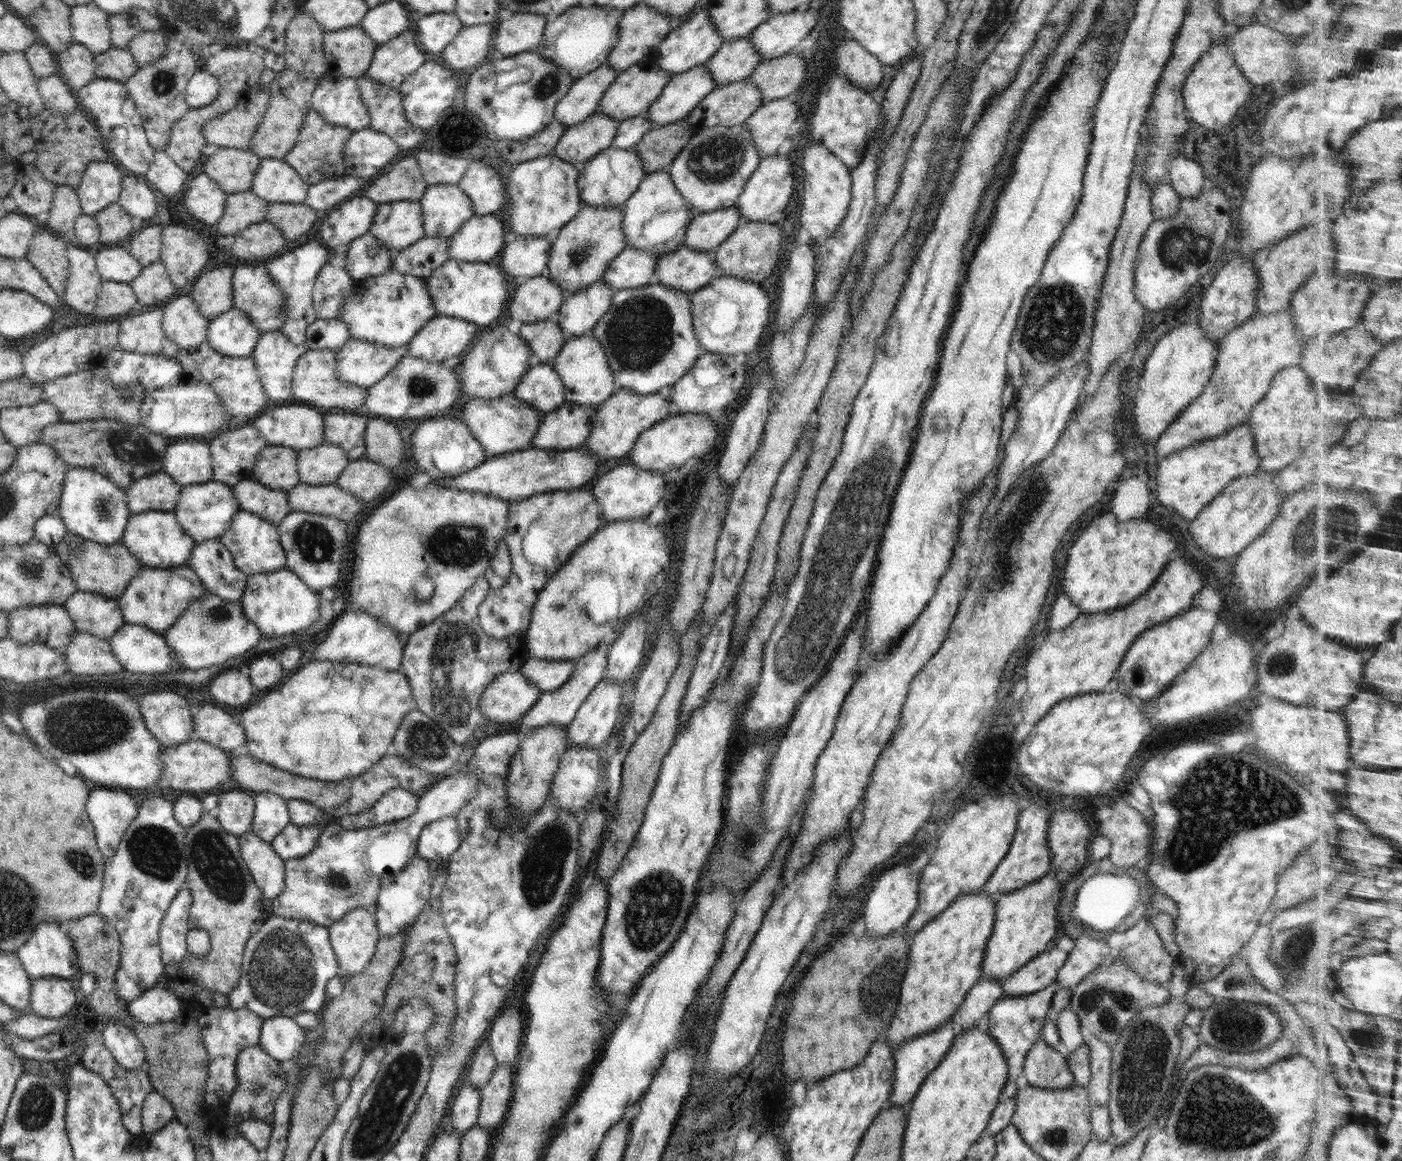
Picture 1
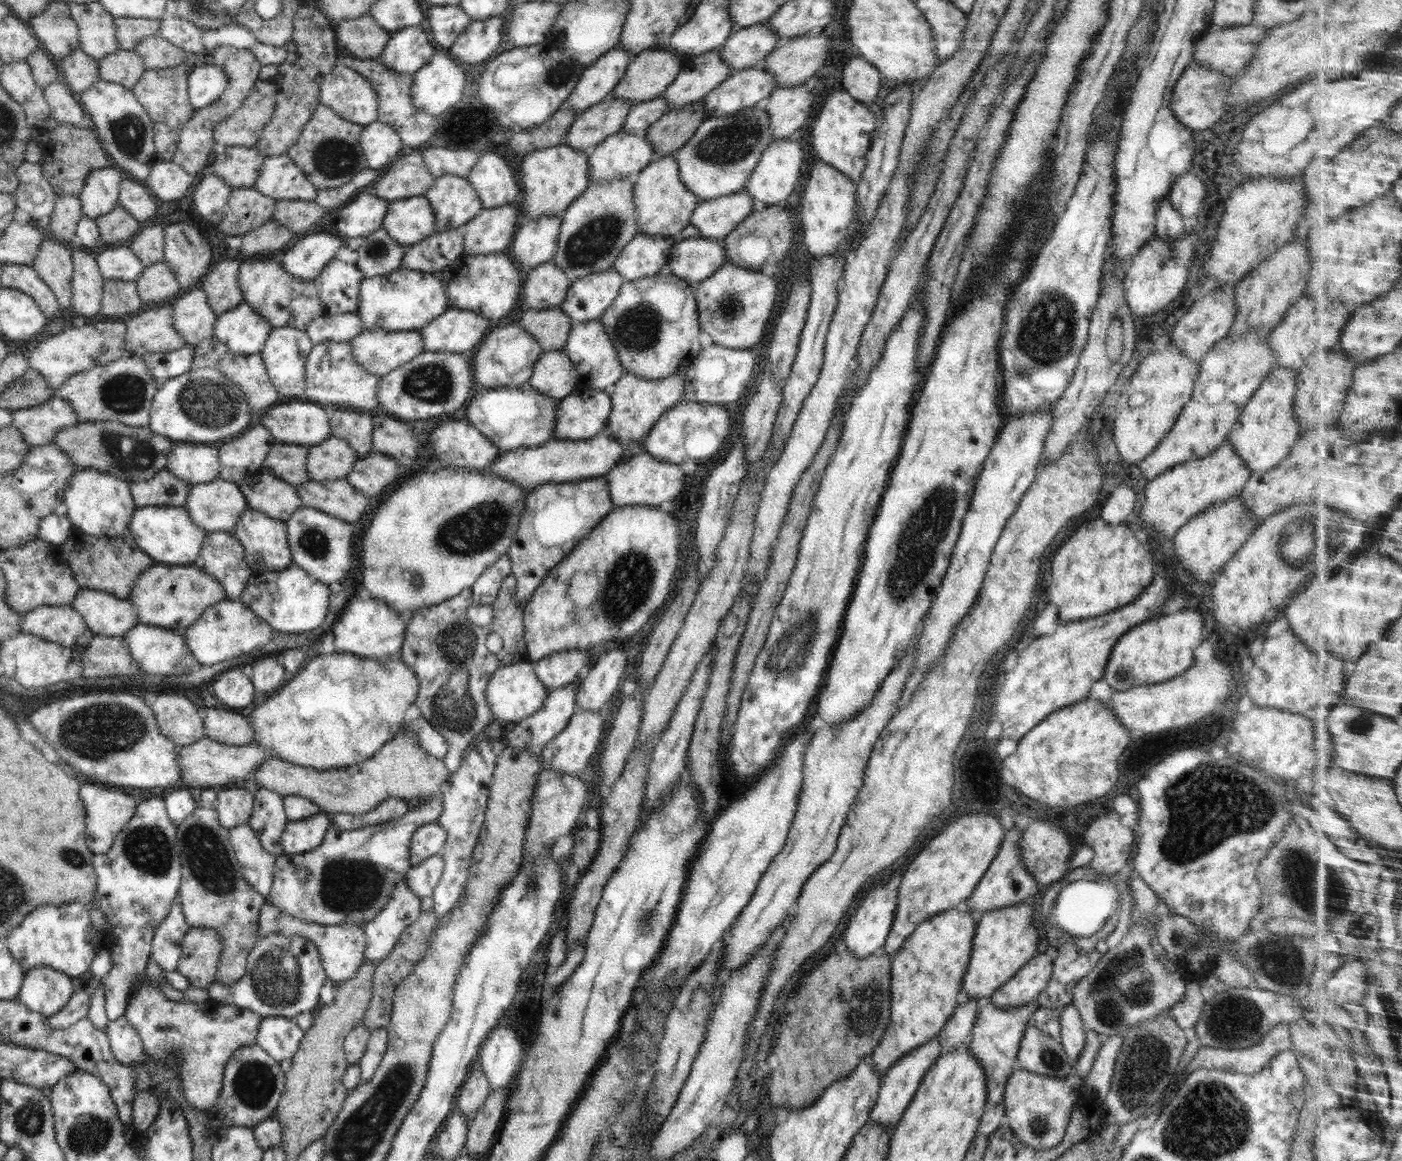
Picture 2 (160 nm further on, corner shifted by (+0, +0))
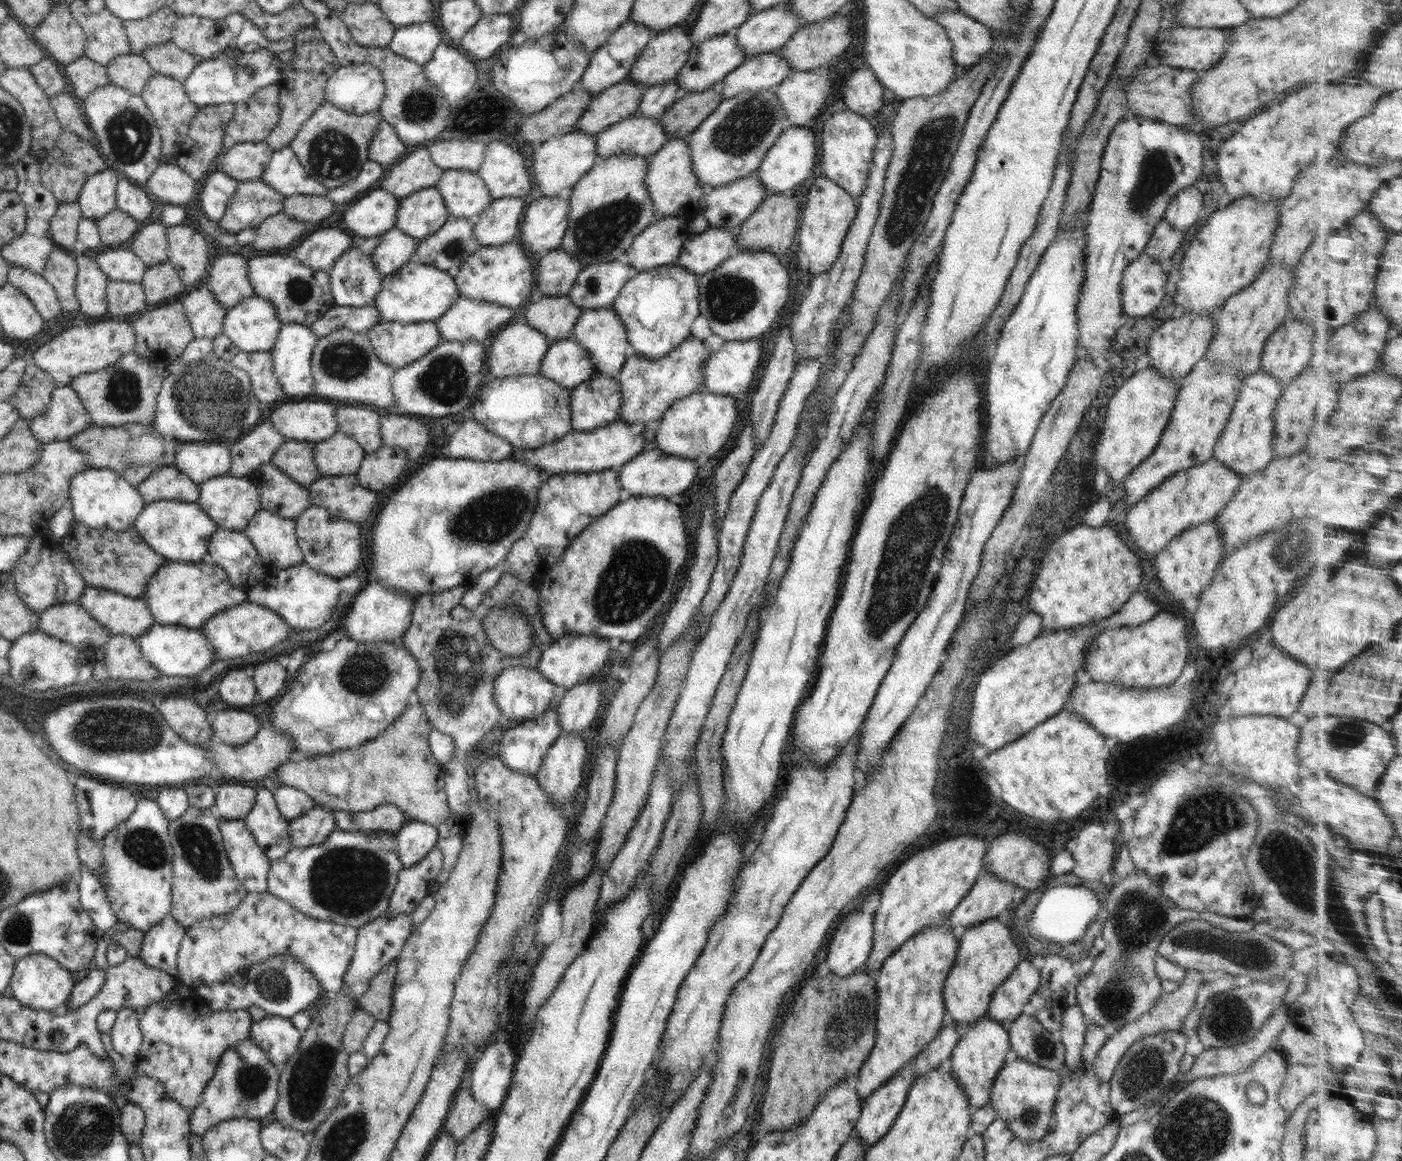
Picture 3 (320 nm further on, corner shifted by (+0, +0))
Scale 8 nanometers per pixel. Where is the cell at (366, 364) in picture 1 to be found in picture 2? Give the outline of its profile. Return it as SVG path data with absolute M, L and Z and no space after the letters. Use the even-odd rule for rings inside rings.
M363 330L350 342L350 346L357 363L368 374L381 377L410 362L424 349L418 331Z

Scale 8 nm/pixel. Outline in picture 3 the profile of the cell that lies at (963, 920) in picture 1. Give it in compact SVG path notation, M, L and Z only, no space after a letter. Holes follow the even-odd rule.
M929 926L901 944L875 973L876 1046L863 1062L854 1086L861 1100L884 1086L941 1032L947 1022L942 989L958 945L959 939L949 926Z

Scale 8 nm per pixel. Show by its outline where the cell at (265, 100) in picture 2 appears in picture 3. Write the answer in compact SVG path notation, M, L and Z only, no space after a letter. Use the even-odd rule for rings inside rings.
M278 84L258 89L246 102L235 104L235 113L225 133L236 143L263 142L278 124L281 108Z

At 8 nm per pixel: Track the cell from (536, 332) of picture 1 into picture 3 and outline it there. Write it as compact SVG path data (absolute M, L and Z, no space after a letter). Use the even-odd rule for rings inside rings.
M535 296L526 303L525 322L551 344L573 338L572 331L580 314L581 310L567 296Z

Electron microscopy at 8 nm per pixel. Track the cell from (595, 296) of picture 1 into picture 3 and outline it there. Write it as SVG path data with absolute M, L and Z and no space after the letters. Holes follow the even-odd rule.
M599 262L584 266L567 297L580 310L612 308L626 282L636 271L628 262Z

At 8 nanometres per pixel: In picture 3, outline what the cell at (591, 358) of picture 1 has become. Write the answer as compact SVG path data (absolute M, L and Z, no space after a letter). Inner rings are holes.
M598 308L594 310L581 310L579 319L574 325L573 339L578 346L586 349L591 354L593 362L593 374L600 373L605 377L616 379L623 367L630 347L626 340L626 328L620 315L614 312L614 308Z

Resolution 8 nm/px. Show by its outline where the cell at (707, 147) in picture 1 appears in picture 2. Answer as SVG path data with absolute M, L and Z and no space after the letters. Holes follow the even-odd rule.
M764 105L733 115L706 117L696 132L674 152L682 182L700 201L742 191L761 154L773 141L773 128Z

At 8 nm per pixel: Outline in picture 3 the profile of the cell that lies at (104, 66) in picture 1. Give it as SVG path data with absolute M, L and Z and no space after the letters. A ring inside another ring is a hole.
M131 52L114 57L105 68L109 84L120 86L136 95L142 94L146 83L155 74L142 55Z

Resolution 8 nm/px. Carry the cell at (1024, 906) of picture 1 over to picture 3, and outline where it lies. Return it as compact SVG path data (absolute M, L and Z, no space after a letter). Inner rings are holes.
M990 918L965 930L942 989L947 1021L955 1022L961 1029L987 1016L994 991L1020 962L1020 950L1014 944L1016 940L1018 938L1012 936L1009 926L1000 923L997 918Z

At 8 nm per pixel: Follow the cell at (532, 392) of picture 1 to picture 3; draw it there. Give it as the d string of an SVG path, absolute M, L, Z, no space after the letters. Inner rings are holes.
M573 338L560 339L550 344L539 374L571 390L593 374L591 354Z

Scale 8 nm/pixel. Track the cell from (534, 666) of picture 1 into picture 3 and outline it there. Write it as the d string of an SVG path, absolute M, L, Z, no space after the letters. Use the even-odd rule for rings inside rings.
M565 634L543 650L536 669L550 679L558 691L566 690L592 679L592 676L606 664L610 650L610 643L605 638L593 634Z

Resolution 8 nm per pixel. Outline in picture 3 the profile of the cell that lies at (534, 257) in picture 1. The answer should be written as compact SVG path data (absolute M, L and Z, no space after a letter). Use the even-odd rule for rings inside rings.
M542 195L537 200L533 200L525 209L524 221L521 222L519 241L528 253L540 258L549 250L557 249L561 246L569 223L570 205L566 195Z

